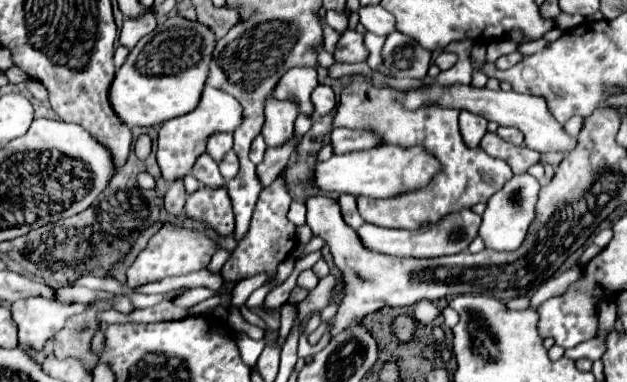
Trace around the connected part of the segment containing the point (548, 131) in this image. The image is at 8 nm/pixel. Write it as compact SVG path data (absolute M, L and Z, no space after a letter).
M454 84L450 88L442 86L424 86L416 90L406 90L404 92L404 104L406 108L420 108L422 104L438 102L442 106L452 106L458 110L470 110L474 114L484 116L486 120L494 120L500 126L514 126L524 132L524 144L528 148L534 148L538 152L572 152L578 144L578 138L570 136L564 126L552 116L552 112L546 106L546 100L540 96L528 96L528 94L516 94L516 92L494 92L488 88L474 88L474 86L462 86Z

